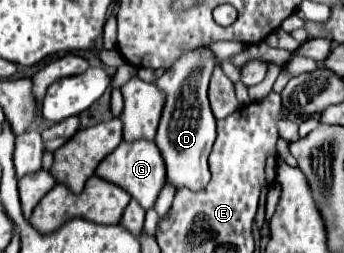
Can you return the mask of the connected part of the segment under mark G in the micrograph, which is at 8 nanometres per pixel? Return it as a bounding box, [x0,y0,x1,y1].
[96,140,166,210]

